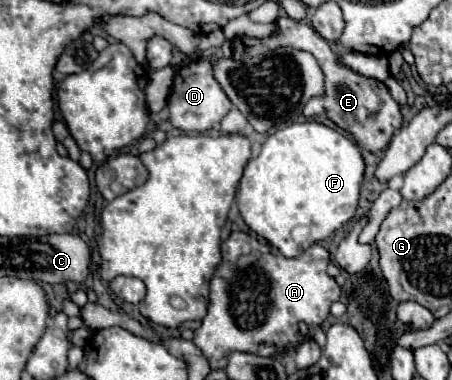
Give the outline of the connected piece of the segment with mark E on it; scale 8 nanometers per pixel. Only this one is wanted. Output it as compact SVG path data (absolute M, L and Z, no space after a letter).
M281 16L281 18L277 18L277 26L279 26L279 30L267 38L245 38L245 36L233 38L233 58L235 60L251 58L255 54L273 50L277 46L291 46L291 48L311 52L317 58L317 62L325 74L325 94L321 98L311 98L307 102L307 106L303 108L303 114L307 118L311 118L311 116L321 116L321 110L323 110L325 116L331 122L335 122L339 128L349 132L361 148L365 148L369 152L385 150L393 132L399 130L403 124L401 106L393 100L387 86L375 78L367 78L363 74L343 66L339 62L337 54L329 48L329 44L309 24L291 20L289 16Z

